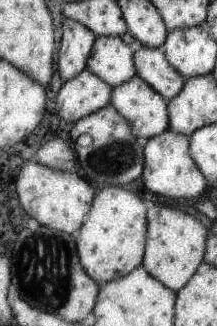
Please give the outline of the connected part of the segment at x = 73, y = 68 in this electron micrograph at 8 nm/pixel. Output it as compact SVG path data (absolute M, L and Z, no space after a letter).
M71 18L62 23L63 34L58 45L57 70L64 81L71 80L88 68L88 59L95 47L96 35L92 29Z

